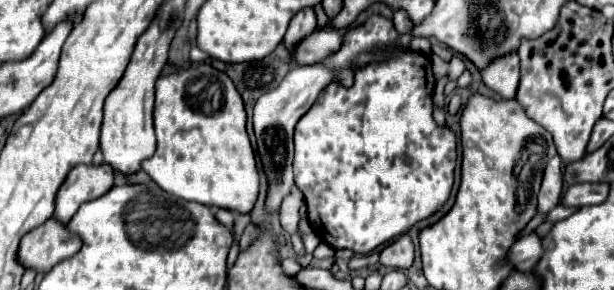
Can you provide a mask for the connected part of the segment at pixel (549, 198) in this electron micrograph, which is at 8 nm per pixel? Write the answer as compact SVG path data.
M552 158L544 170L544 180L542 188L538 192L538 212L550 212L562 196L564 180L562 180L562 168L560 168L560 158Z

